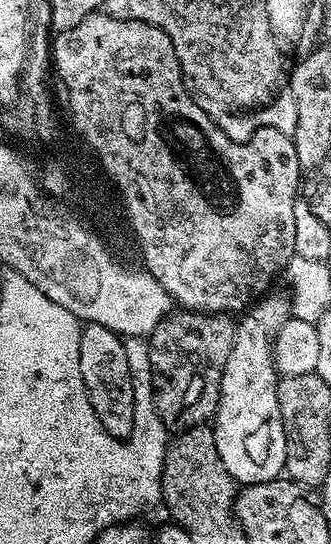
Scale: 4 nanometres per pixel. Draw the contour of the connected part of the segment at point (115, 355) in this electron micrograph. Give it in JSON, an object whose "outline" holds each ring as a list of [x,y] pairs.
{"outline":[[[95,322],[83,325],[80,336],[80,376],[100,424],[113,438],[128,439],[132,432],[133,398],[125,341]]]}

